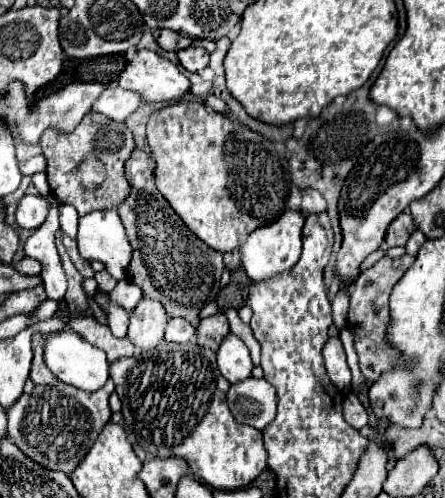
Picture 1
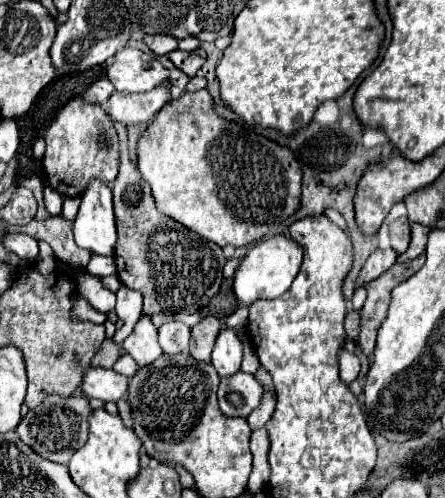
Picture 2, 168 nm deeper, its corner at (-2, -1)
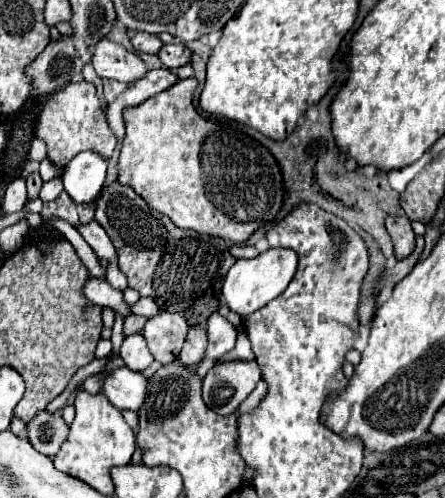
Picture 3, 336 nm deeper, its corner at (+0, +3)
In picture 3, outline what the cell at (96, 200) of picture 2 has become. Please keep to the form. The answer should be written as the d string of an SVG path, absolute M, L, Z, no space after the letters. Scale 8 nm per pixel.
M78 152L62 172L64 190L74 202L86 204L96 200L106 178L106 160L98 152Z

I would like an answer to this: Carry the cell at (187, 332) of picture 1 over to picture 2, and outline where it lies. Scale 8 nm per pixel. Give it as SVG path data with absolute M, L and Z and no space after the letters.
M166 322L158 328L158 338L160 338L160 346L164 350L164 354L172 356L172 354L186 354L188 352L188 344L190 344L190 328L182 322Z

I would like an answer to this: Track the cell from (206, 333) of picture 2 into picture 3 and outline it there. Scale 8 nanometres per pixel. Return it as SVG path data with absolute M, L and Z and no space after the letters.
M192 326L188 330L188 336L186 336L186 342L184 342L184 348L180 352L180 362L184 366L192 366L192 364L198 364L206 352L206 330L202 330L200 326Z

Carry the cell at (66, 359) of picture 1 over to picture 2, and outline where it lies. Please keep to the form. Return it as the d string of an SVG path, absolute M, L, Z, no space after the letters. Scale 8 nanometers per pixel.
M86 368L82 372L82 392L88 398L100 398L104 402L118 402L126 396L128 378L116 374L114 370L106 368Z

